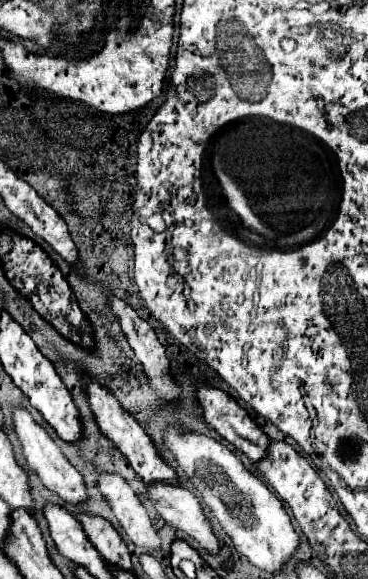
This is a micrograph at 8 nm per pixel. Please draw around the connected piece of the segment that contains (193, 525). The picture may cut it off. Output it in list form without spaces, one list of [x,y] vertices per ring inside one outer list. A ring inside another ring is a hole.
[[[167,483],[147,487],[149,499],[155,503],[159,515],[175,529],[191,535],[209,555],[217,555],[221,549],[221,541],[217,539],[211,523],[207,521],[201,503],[197,497],[183,489],[171,487]]]

